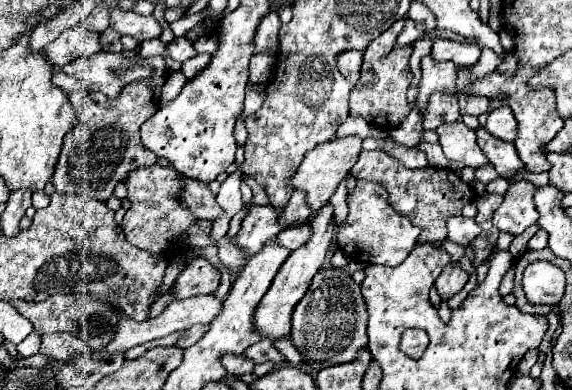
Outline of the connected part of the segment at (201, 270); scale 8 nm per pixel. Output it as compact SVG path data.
M198 256L190 260L180 276L176 278L176 300L200 296L200 294L212 294L220 284L220 270L210 264L204 256Z

